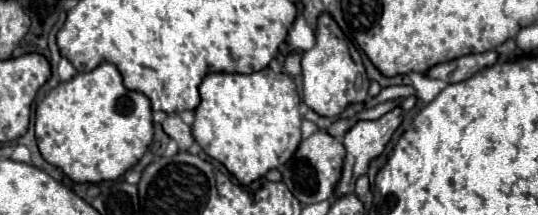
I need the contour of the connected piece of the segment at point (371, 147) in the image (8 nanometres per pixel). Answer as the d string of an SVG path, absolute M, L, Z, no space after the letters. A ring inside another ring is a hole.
M401 109L383 115L377 121L359 121L345 137L345 163L337 183L337 197L345 197L355 191L355 181L369 171L369 163L379 157L389 143L393 131L401 123Z

